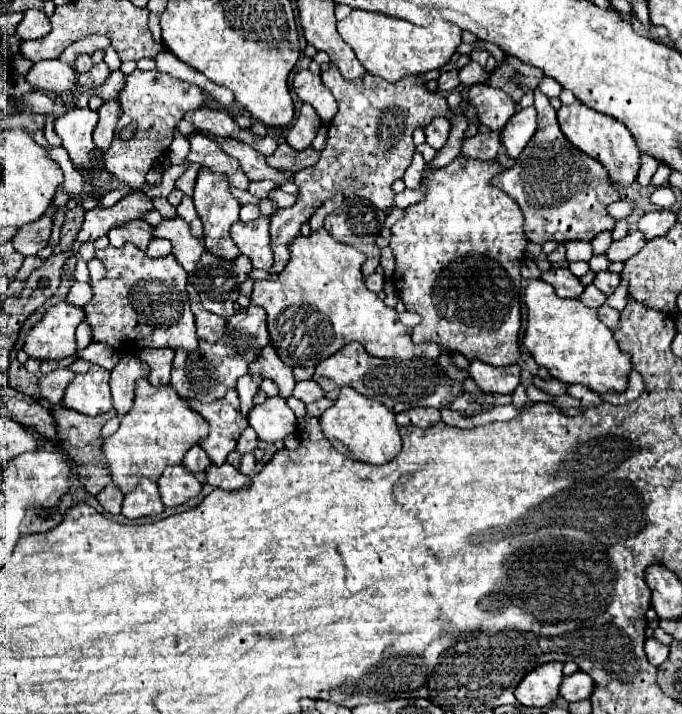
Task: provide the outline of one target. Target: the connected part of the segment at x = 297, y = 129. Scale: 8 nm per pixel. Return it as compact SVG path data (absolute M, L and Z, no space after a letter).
M303 104L301 112L299 112L299 118L295 120L295 124L291 126L289 134L287 134L287 144L295 150L305 150L311 146L317 130L321 126L321 120L317 116L317 112L313 110L313 106L309 104Z

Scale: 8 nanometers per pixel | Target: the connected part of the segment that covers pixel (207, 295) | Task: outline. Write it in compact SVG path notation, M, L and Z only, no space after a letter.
M205 252L189 282L197 288L209 312L227 318L235 312L233 304L239 298L239 286L249 278L251 270L253 266L247 256L237 256L233 262L227 262Z

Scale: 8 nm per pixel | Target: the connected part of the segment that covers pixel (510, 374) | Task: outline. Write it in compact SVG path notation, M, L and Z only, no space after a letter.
M471 362L469 374L477 382L477 386L489 394L511 394L519 386L519 364L511 364L507 368L493 368L485 362Z

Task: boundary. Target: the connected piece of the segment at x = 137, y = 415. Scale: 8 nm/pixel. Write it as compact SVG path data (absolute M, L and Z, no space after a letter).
M145 378L137 380L133 408L121 418L119 430L103 440L103 454L111 470L111 480L123 494L129 494L137 478L159 478L167 466L181 464L185 452L209 432L207 422L189 410L171 386L151 386Z

